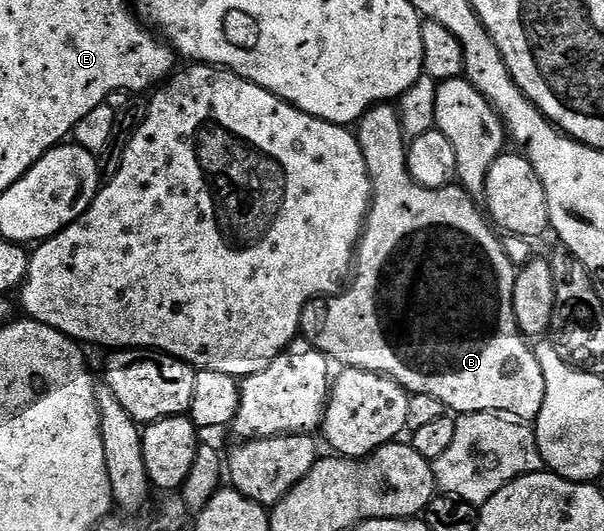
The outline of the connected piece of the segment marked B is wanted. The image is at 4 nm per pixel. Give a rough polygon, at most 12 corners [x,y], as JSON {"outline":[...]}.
{"outline":[[357,138],[371,210],[313,335],[451,413],[535,420],[545,373],[480,204]]}

